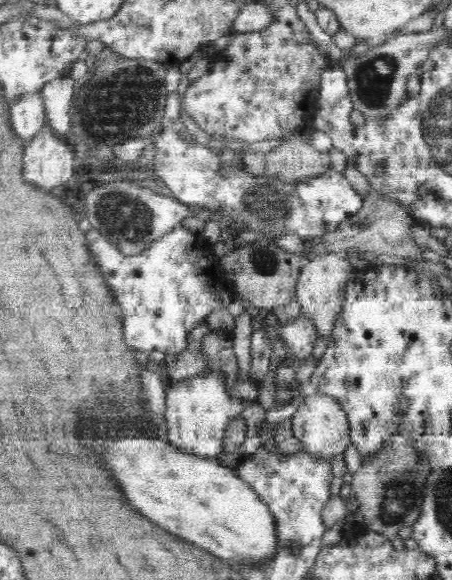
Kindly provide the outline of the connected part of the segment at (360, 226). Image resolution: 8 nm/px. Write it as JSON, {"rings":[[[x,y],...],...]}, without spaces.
{"rings":[[[372,193],[363,199],[363,207],[355,215],[351,215],[345,222],[340,223],[337,230],[323,234],[319,238],[311,240],[307,245],[307,251],[313,250],[313,255],[323,252],[345,252],[345,249],[359,249],[359,251],[370,251],[375,254],[395,255],[395,257],[429,263],[425,259],[424,247],[418,245],[411,231],[413,219],[406,213],[404,207],[394,205],[378,195]]]}

